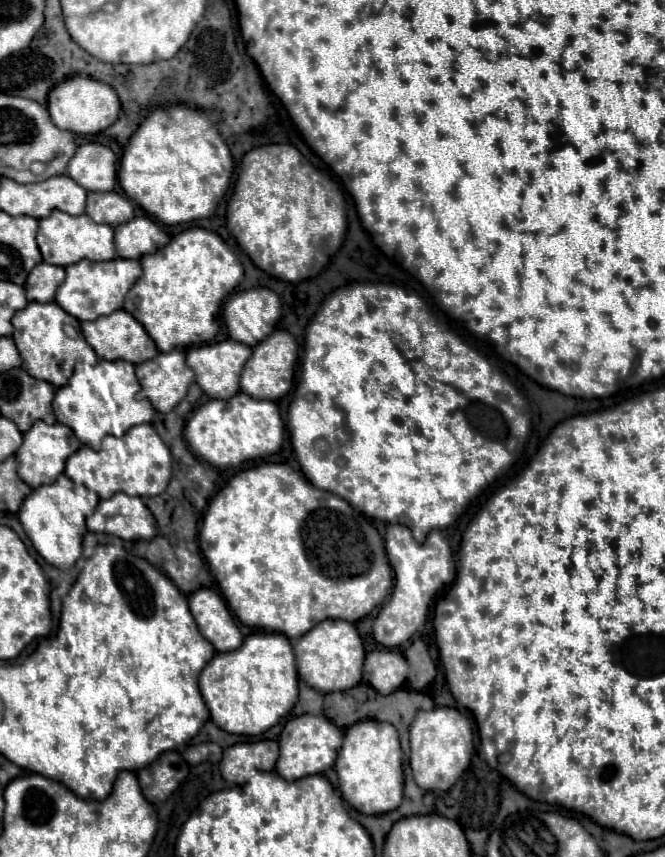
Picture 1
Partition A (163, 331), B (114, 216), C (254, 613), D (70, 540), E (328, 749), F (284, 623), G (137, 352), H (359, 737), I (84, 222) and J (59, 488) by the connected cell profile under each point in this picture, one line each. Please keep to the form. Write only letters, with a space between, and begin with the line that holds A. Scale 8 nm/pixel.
A
B
C F
D J
E
G
H
I

